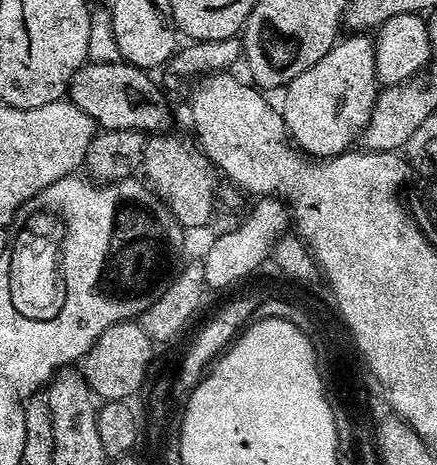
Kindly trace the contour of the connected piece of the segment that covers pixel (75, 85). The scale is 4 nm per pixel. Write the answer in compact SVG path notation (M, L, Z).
M88 61L71 79L70 102L75 103L102 130L129 129L144 133L163 133L171 123L171 107L163 91L151 80L152 72L122 61L97 63Z

